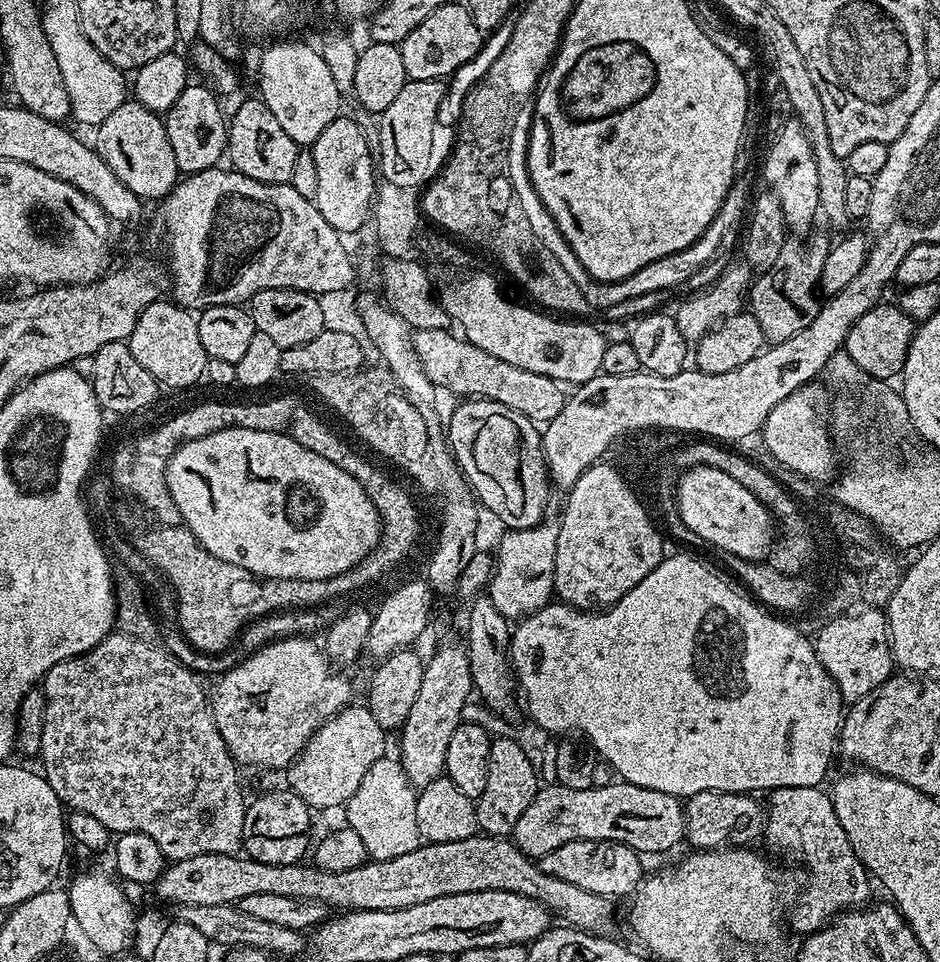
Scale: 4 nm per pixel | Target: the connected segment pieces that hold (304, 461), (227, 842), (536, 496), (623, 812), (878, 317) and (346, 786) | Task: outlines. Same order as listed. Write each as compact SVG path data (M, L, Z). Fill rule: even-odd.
M223 428L214 434L206 434L202 438L188 440L168 460L166 470L166 482L168 493L174 498L174 506L178 506L180 519L184 527L188 528L200 540L200 545L214 558L222 558L226 562L234 562L234 566L242 566L250 570L255 576L265 580L278 578L279 580L325 580L334 578L346 570L350 570L358 562L366 558L376 549L376 543L380 541L382 525L380 511L374 506L374 502L366 494L362 482L354 478L354 474L346 474L334 462L322 458L322 454L314 454L314 450L306 450L293 437L284 432L267 432L266 430L246 430L245 428Z
M113 631L98 646L94 646L89 652L83 652L81 656L66 658L54 666L45 674L42 681L44 694L44 725L42 726L42 742L40 743L39 763L44 763L42 775L50 782L54 794L58 794L61 804L65 809L82 814L90 814L98 818L102 826L106 826L109 833L141 832L150 834L154 842L158 842L165 861L175 862L194 858L198 854L236 854L241 851L244 839L242 838L242 826L244 825L244 810L246 799L240 789L240 776L238 765L232 759L226 742L222 742L222 734L218 734L218 726L212 717L210 696L200 685L201 677L192 669L171 656L163 647L147 644L132 636L124 636Z
M465 399L448 420L451 455L464 471L477 501L501 520L505 529L529 528L545 519L550 477L544 461L542 432L530 418L493 400Z
M559 782L545 783L536 793L534 802L530 802L530 806L526 806L522 818L518 818L510 837L512 843L517 844L528 856L539 858L550 854L550 850L558 850L558 846L566 846L566 842L575 840L622 842L641 854L668 852L676 843L684 840L684 806L677 797L642 786L623 782L615 783L597 783L586 790L574 790Z
M881 302L866 310L866 314L862 314L862 318L850 326L850 334L846 334L842 350L865 377L873 376L876 380L884 380L880 382L892 382L895 376L897 379L904 371L906 354L917 327L917 321L911 320L895 303Z
M348 705L321 724L300 752L299 758L288 766L285 773L287 787L314 810L347 805L355 790L358 790L363 775L387 753L386 736L386 730L378 725L365 705Z

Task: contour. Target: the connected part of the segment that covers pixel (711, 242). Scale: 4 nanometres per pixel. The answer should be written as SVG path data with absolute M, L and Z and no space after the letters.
M738 178L733 186L728 189L724 204L712 220L710 226L707 227L699 239L691 244L690 247L686 247L674 255L668 255L666 258L647 263L641 270L628 275L626 279L611 281L598 280L598 286L602 288L602 292L600 292L602 294L600 312L607 312L610 306L614 306L615 303L624 302L629 298L636 298L641 294L648 294L655 290L665 292L673 290L672 288L678 286L683 287L687 285L690 276L696 274L706 262L711 260L710 254L714 252L714 248L720 242L720 238L730 230L730 226L734 224L734 230L742 230L752 200L750 188L753 187L753 184L754 182L748 178Z

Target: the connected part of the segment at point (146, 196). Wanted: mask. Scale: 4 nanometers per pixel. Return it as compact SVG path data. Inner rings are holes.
M125 102L106 118L96 129L94 147L100 156L134 190L141 201L163 201L172 191L172 187L181 179L178 162L174 158L174 146L170 146L170 138L166 138L166 126L157 113L137 102Z

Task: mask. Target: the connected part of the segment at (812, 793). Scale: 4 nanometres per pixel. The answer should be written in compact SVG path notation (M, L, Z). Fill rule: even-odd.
M823 787L771 789L766 796L766 823L762 836L765 841L768 839L768 844L774 851L781 852L784 856L793 856L798 863L804 864L805 870L808 871L808 885L800 896L800 905L792 912L794 931L800 932L799 934L817 932L837 914L869 903L868 895L873 888L870 883L870 873L858 858L858 854L854 854L850 838L846 838L846 830L842 830L842 822L838 822L832 797Z

